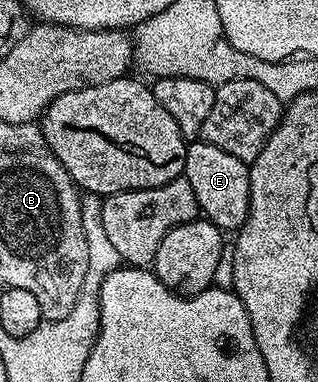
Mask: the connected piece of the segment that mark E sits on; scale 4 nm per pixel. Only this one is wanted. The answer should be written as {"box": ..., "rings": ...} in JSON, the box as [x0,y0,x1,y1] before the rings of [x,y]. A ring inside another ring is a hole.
{"box":[183,141,250,233],"rings":[[[203,141],[188,143],[184,158],[183,179],[190,181],[190,189],[194,189],[194,197],[198,197],[200,215],[209,219],[215,227],[225,233],[239,231],[246,221],[250,209],[250,173],[249,164],[238,161],[238,157],[230,157],[218,145],[210,145]]]}

